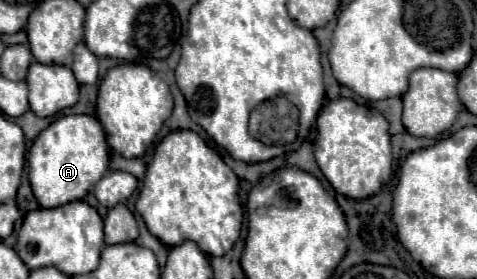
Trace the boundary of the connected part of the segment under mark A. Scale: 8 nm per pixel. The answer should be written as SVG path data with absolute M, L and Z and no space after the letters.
M61 116L35 138L27 162L29 182L41 208L57 208L65 202L81 200L107 172L109 146L105 142L105 132L93 116Z

